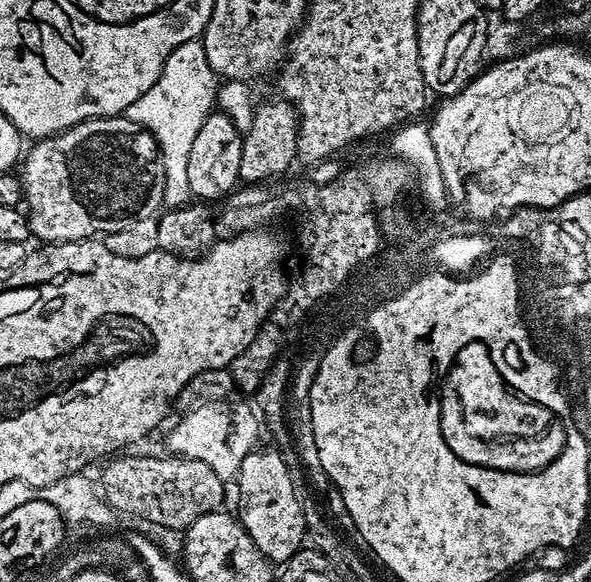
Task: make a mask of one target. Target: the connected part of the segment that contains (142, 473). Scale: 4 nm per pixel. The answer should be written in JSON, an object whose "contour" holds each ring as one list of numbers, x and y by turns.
{"contour":[[134,454,131,458,122,457,126,456,111,457,102,470,100,493,111,511,135,514,154,526,185,532,191,524,200,520,200,516,223,509,227,483,222,475,212,472,204,460,185,456,145,458,142,454]]}

